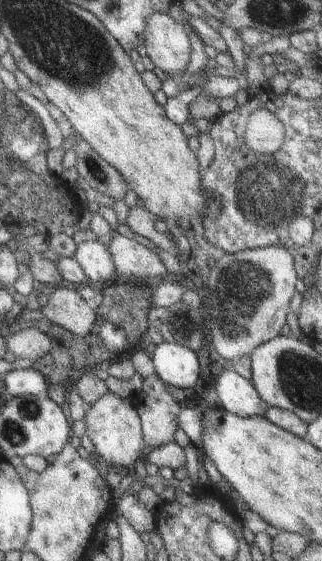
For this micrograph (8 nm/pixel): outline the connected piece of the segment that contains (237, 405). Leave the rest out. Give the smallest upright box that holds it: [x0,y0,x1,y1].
[215,367,269,417]

